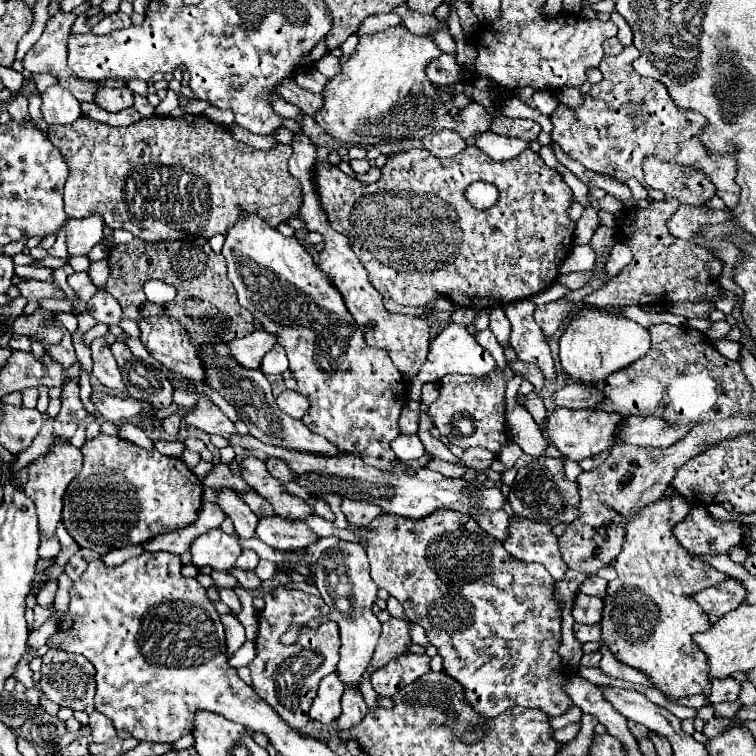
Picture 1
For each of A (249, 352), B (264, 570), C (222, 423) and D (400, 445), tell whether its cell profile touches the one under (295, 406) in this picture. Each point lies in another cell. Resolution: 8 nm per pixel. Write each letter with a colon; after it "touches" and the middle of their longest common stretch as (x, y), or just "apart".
A: apart
B: apart
C: apart
D: apart

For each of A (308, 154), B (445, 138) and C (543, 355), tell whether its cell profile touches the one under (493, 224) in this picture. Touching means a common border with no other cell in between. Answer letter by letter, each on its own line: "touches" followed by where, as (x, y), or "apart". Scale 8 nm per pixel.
A: touches (342, 234)
B: touches (444, 157)
C: touches (517, 300)

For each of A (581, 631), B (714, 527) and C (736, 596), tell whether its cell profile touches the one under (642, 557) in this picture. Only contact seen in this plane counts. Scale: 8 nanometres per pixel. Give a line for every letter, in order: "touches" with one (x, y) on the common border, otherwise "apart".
A: touches (600, 633)
B: touches (675, 535)
C: touches (703, 589)

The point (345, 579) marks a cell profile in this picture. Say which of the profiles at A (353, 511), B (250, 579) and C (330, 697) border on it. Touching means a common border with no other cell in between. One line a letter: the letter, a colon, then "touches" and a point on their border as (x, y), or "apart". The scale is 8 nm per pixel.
A: apart
B: apart
C: touches (340, 678)

